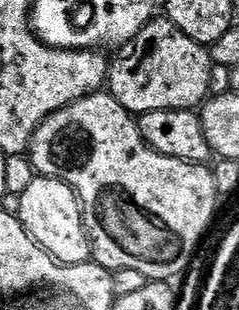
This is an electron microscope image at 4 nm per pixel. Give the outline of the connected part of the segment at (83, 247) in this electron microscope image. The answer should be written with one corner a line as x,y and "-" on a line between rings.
35,175
33,179
18,200
18,208
16,207
18,221
24,226
27,234
58,263
87,263
91,259
92,249
77,192
65,180
40,175

